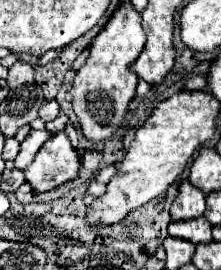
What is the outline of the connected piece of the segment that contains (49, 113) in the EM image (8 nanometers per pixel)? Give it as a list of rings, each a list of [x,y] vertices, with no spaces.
[[[56,100],[43,104],[39,109],[39,117],[45,122],[54,120],[60,111],[60,106]]]

